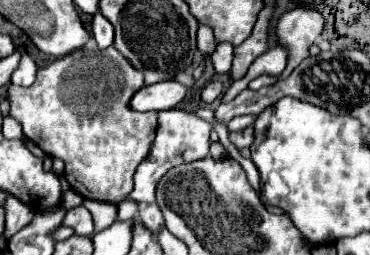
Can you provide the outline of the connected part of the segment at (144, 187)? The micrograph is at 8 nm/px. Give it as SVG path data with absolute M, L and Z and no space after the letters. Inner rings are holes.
M170 109L170 111L160 111L158 113L158 127L156 127L156 137L152 141L152 149L148 153L148 157L138 165L136 173L134 173L134 189L132 193L128 193L126 201L134 201L134 203L156 203L154 191L158 181L162 179L162 175L180 165L180 163L190 163L202 157L208 157L208 147L210 147L210 131L212 125L204 119L200 119L198 115L180 111L180 109Z

